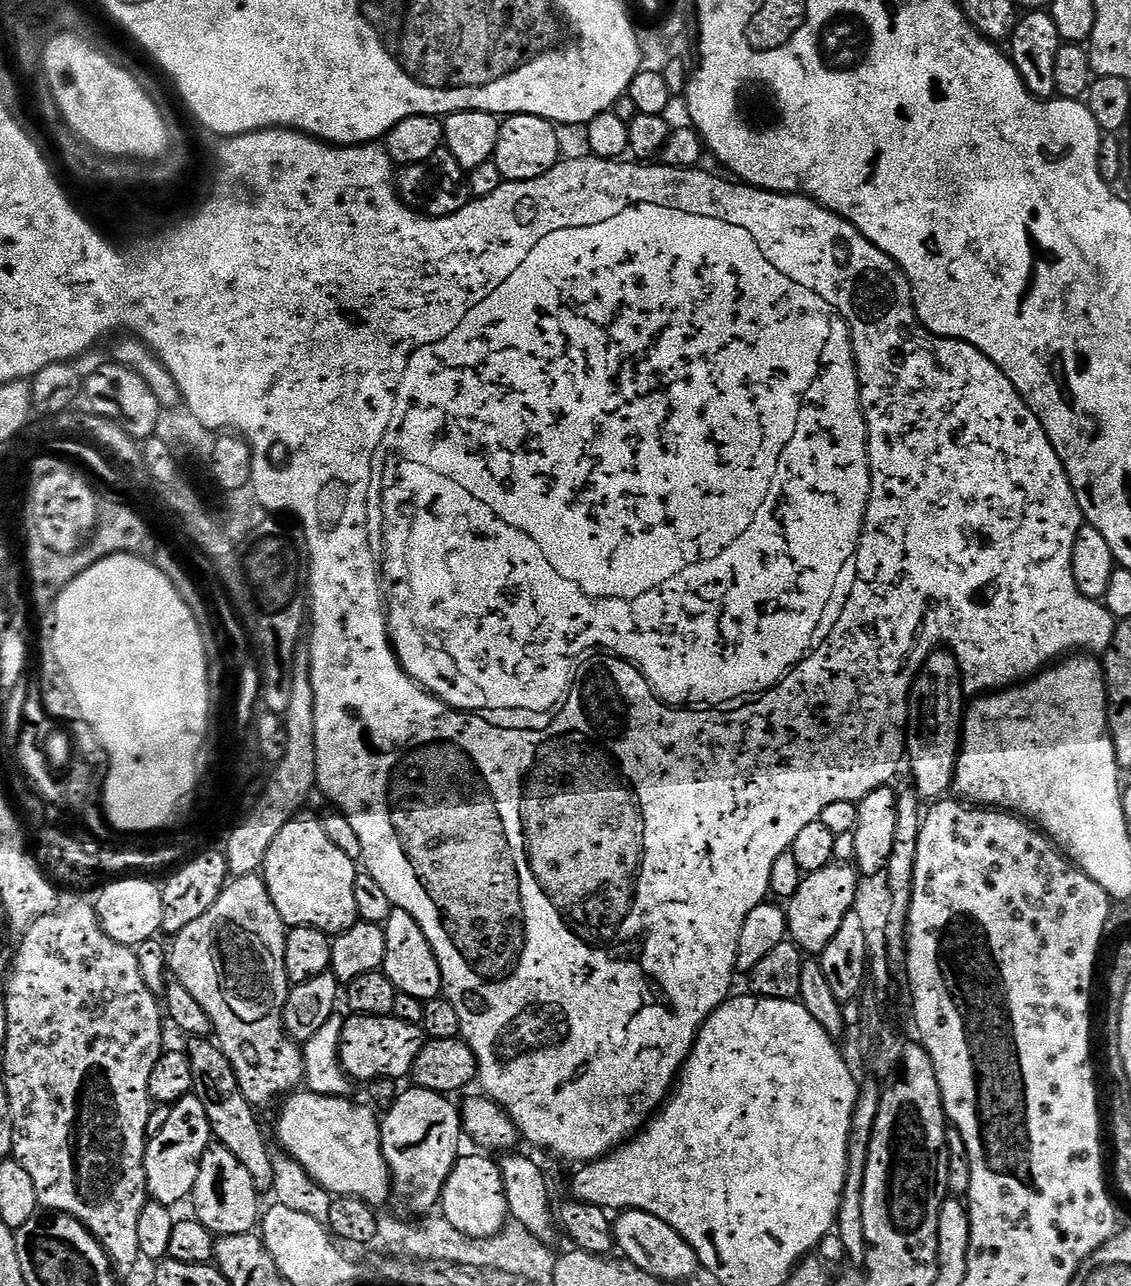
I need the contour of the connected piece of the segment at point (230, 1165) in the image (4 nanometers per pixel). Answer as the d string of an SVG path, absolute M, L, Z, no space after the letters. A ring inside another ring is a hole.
M216 1142L209 1145L199 1166L198 1181L192 1191L192 1203L197 1207L196 1218L216 1236L251 1233L259 1223L260 1192L246 1167L226 1148Z

